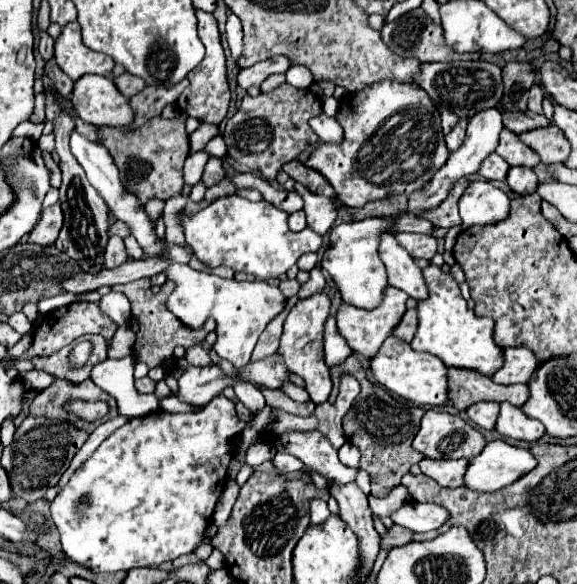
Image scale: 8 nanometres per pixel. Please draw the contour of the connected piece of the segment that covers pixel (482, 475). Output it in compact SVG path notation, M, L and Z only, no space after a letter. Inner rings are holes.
M490 441L484 451L470 461L466 487L476 491L498 491L536 467L534 455L526 447L514 447L506 441Z

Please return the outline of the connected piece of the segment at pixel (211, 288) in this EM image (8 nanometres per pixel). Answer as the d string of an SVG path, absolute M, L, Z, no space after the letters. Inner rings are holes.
M168 265L166 267L168 279L176 283L176 289L168 297L168 309L182 321L182 313L210 313L216 319L218 339L214 351L228 359L234 367L244 367L250 361L250 355L256 347L260 333L266 325L284 311L286 297L276 285L266 281L228 281L216 275L208 275L202 271L194 271L188 265Z

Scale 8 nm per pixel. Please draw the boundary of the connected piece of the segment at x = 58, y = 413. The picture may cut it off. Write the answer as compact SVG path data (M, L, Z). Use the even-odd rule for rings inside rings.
M56 379L48 389L40 391L36 395L36 399L30 405L30 415L42 415L48 419L64 419L64 421L72 421L76 425L80 425L80 419L72 413L68 413L64 409L66 401L74 401L74 399L82 399L82 401L104 401L110 407L110 413L106 417L100 419L100 423L106 423L108 419L114 419L118 415L118 407L114 407L114 399L110 395L106 395L100 387L96 387L90 379L80 383L80 385L72 385L64 379Z

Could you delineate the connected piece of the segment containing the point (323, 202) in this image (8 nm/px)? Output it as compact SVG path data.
M296 183L294 189L304 199L304 213L308 217L308 227L312 227L320 235L328 233L338 217L338 209L342 207L342 203L338 199L314 195L314 193L306 191L306 187L302 187L300 183Z

